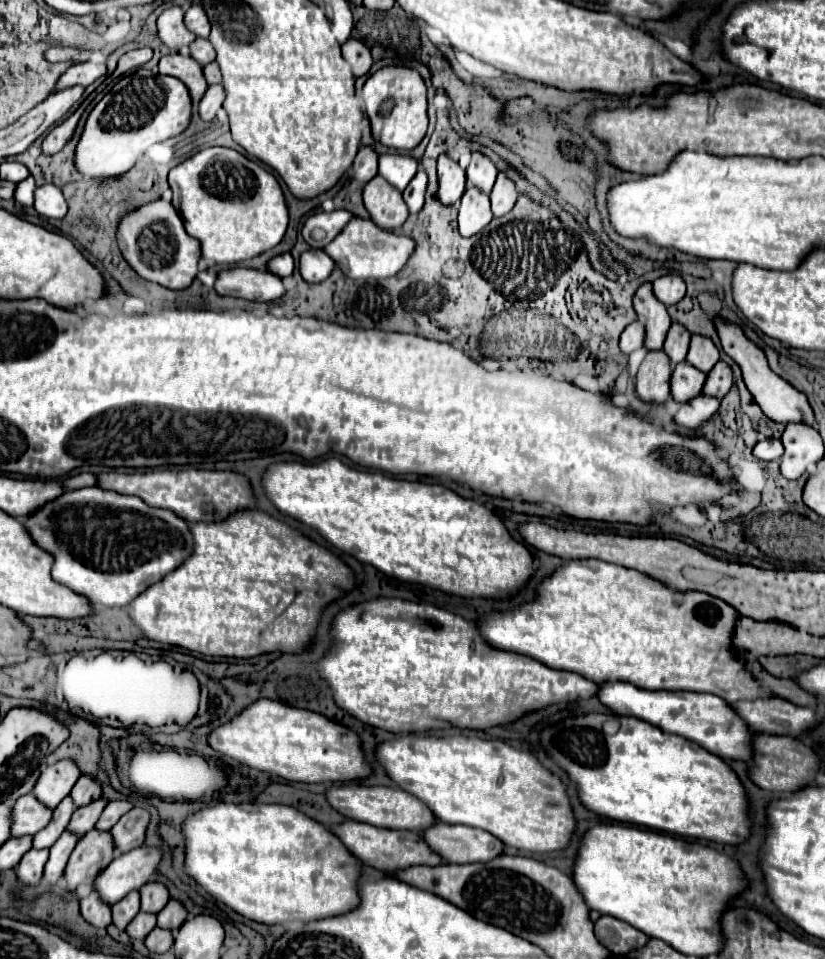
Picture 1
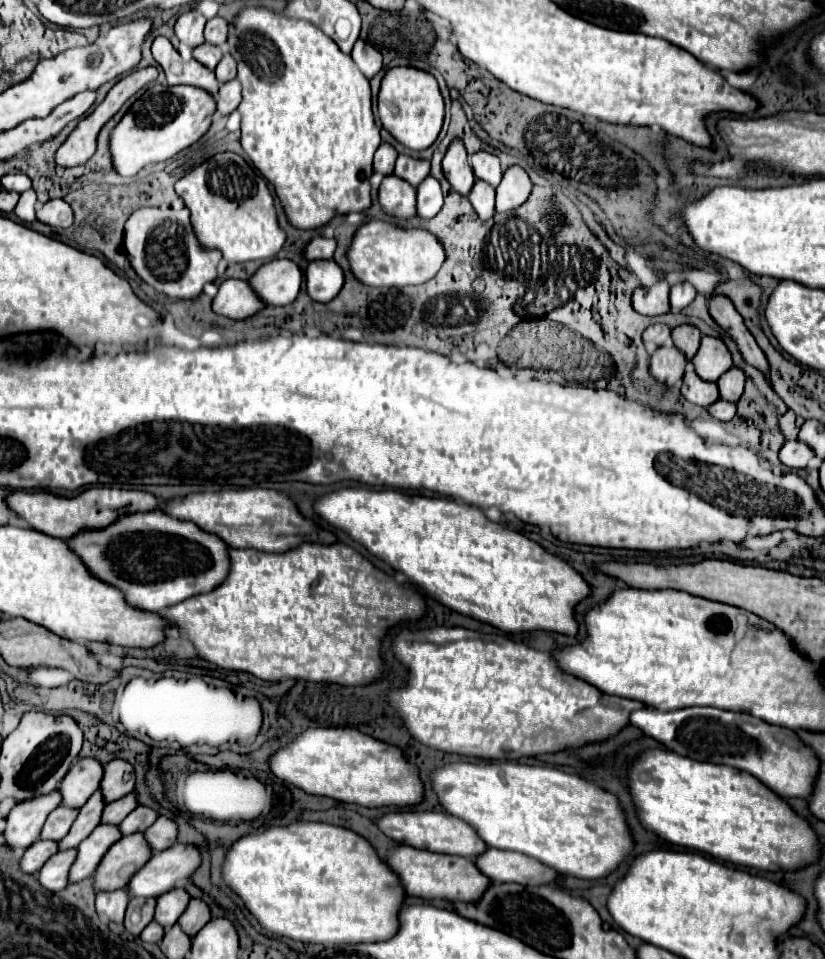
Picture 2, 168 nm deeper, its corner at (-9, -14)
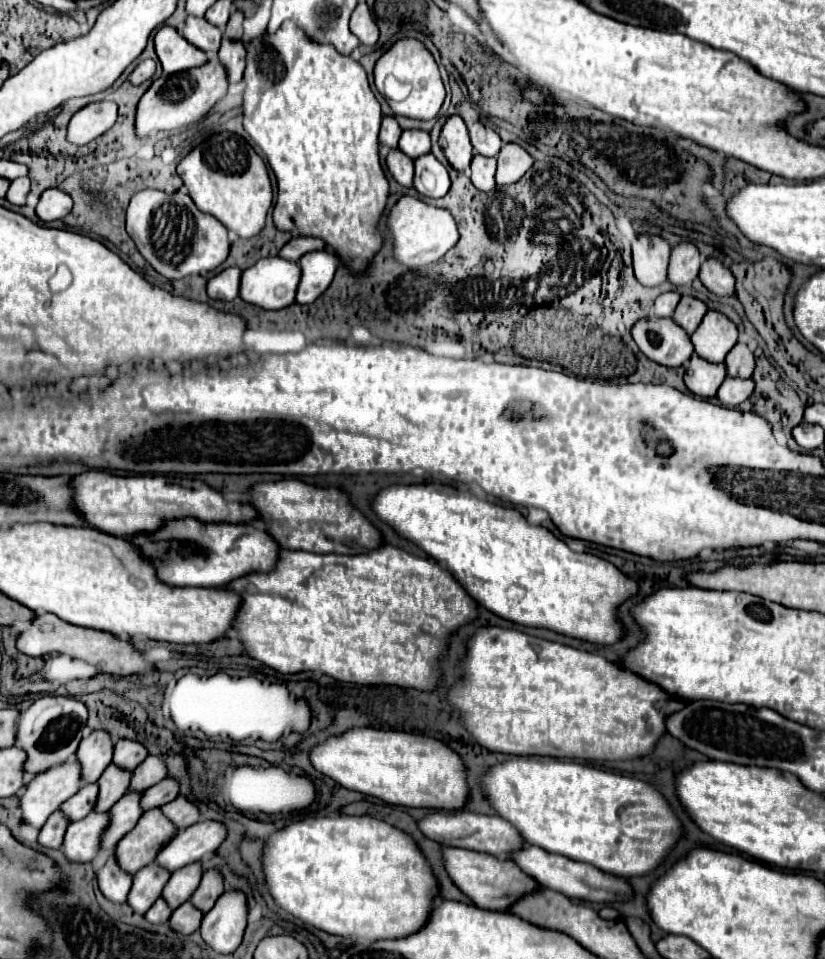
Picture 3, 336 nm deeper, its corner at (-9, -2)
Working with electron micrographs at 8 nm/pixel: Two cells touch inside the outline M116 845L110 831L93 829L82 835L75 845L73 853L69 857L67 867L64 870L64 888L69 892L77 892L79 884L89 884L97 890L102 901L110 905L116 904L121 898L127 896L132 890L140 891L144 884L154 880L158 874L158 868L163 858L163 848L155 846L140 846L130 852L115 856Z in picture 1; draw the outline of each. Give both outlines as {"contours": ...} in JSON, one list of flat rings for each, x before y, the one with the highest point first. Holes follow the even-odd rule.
{"contours":[[[93,829,82,835,64,870,64,888,77,892,79,884,93,886,97,875,114,860,116,845,110,831]],[[145,845,115,856,97,875,92,888,97,890,102,901,116,904,132,890,140,891,144,884,154,880,163,852,161,847]]]}

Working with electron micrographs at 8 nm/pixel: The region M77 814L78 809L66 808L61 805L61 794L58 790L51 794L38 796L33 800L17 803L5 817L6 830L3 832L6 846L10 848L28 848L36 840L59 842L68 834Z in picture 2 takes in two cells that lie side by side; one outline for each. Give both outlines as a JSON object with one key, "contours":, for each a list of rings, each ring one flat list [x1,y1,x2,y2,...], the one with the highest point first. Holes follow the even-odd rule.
{"contours":[[[58,790,15,804,5,817,6,830,3,832,6,846,28,848,34,844,39,840,44,821,58,805,61,805]],[[58,805,44,821,39,840,51,840,54,842,62,840,68,834,77,814,78,809]]]}

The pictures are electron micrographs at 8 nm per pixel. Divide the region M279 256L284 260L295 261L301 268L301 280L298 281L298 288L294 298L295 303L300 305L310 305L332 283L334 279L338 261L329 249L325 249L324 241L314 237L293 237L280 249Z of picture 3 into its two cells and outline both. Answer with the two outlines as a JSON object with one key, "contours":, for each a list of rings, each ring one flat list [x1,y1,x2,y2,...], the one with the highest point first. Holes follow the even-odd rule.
{"contours":[[[299,236,291,238,289,242,287,242,285,246,280,249,279,256,284,258,284,260,299,263,302,255,311,251,324,249,324,241,319,240,319,238]],[[329,249,315,250,302,255,299,266,301,268,301,280,294,298,295,303,310,305,332,283,338,261]]]}

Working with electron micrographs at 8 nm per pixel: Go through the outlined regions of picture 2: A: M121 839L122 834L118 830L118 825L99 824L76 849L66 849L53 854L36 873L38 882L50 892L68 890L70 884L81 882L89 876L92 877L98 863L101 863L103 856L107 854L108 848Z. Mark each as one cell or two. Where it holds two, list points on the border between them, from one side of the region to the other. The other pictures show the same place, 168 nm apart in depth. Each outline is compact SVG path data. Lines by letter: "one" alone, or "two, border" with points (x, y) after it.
A: two, border (76, 849), (74, 859), (67, 873), (66, 881), (68, 885)

